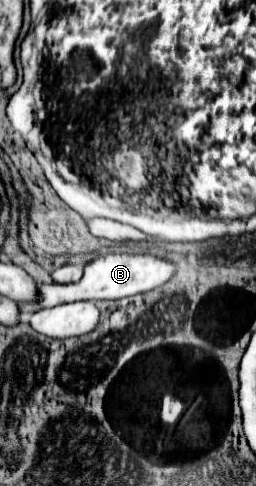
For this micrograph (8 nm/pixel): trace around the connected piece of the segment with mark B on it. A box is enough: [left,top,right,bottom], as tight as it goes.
[19,253,175,313]

